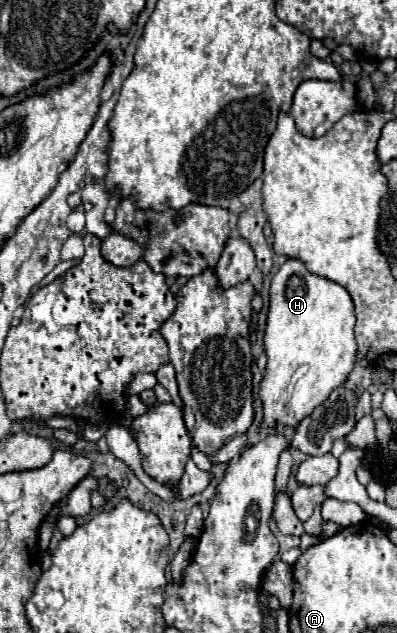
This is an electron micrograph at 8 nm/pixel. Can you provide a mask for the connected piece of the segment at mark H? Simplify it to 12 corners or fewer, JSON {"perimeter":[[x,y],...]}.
{"perimeter":[[272,277],[264,427],[298,425],[356,361],[350,293]]}

